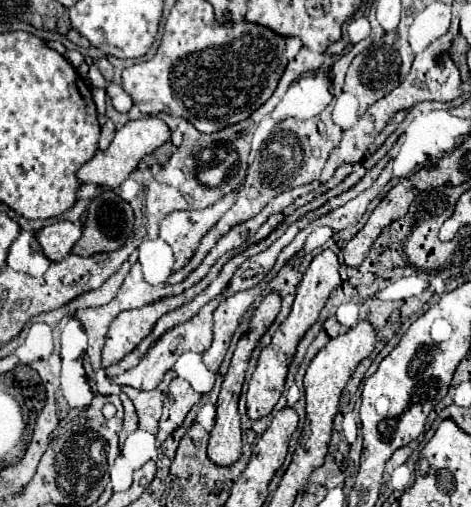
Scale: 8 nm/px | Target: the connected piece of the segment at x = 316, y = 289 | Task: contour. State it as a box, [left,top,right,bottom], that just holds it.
[247,249,341,419]

